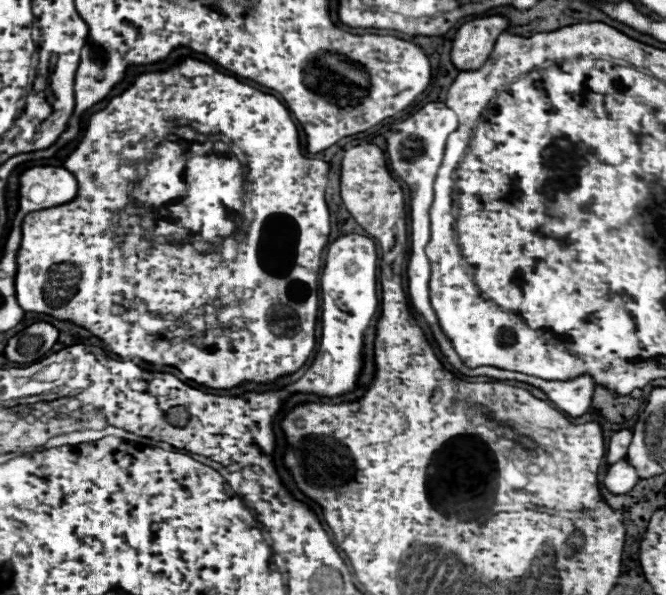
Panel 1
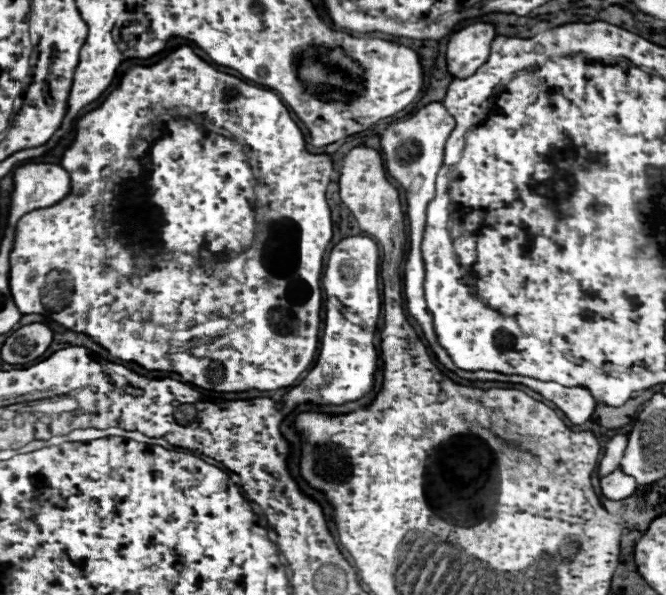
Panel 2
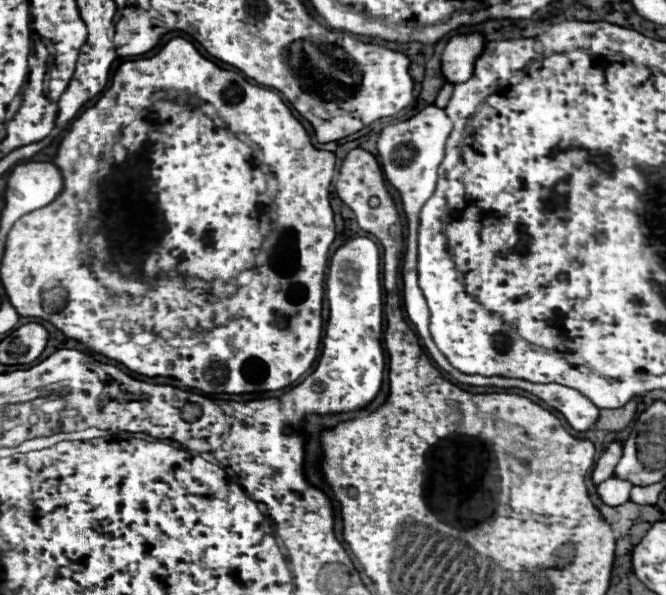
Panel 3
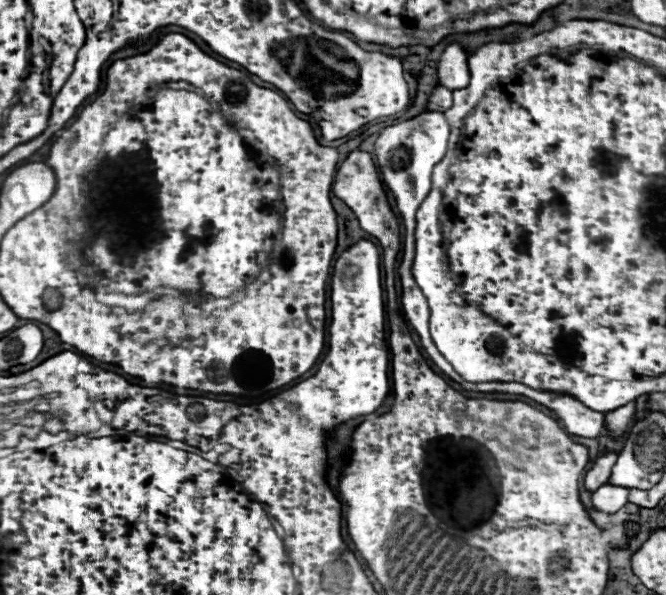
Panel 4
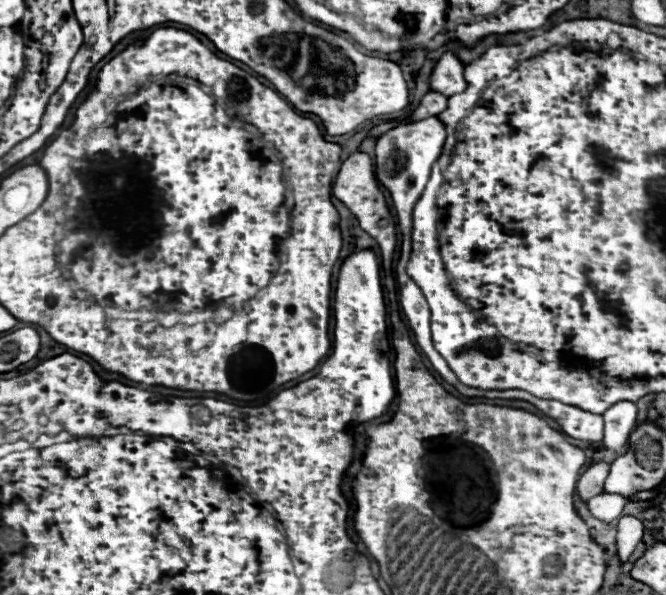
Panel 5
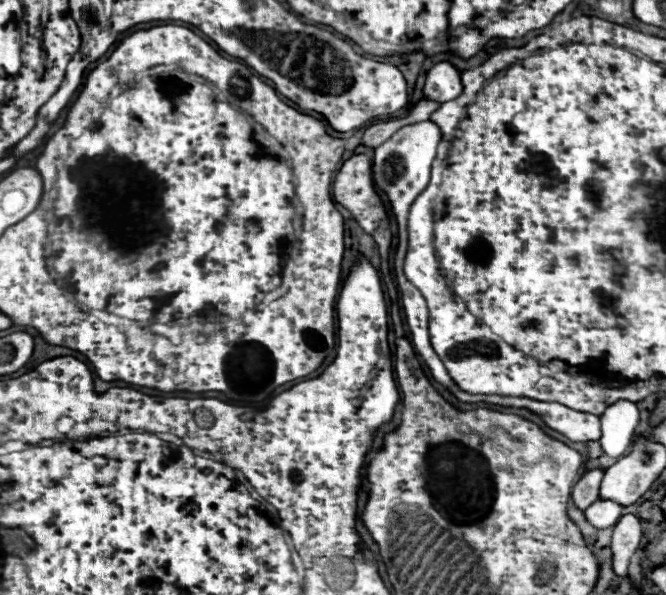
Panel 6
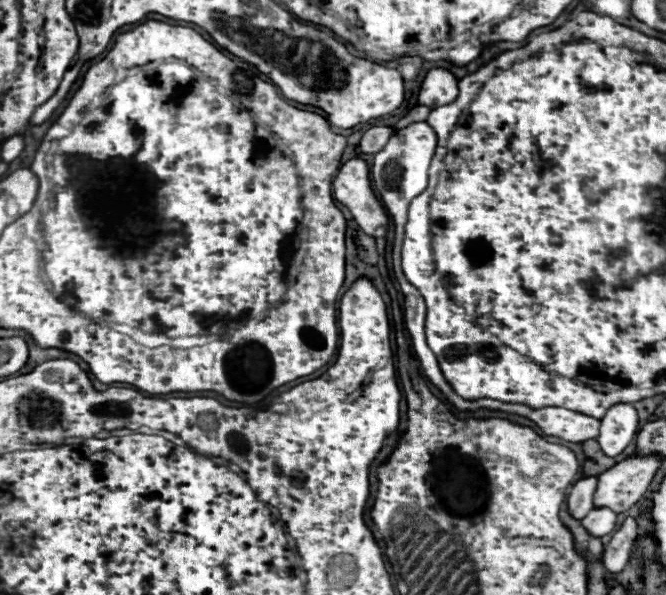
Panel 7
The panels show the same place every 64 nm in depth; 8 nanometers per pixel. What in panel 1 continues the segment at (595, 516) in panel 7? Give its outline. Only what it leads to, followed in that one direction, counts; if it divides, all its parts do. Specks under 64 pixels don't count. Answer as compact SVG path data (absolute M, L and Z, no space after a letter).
M626 458L614 462L608 468L608 474L604 478L604 486L612 492L612 494L624 494L630 488L634 488L634 484L638 482L638 472L632 464L628 464Z

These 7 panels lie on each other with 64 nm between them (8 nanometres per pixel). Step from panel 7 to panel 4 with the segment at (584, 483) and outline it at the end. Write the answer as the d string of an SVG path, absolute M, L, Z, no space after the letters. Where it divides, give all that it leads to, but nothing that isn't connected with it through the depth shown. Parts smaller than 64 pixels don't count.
M608 452L608 454L600 456L600 458L594 462L594 466L586 472L586 476L584 476L584 486L586 486L588 490L596 492L602 484L606 484L608 478L610 478L610 474L612 474L612 466L616 464L616 460L618 460L618 452Z

